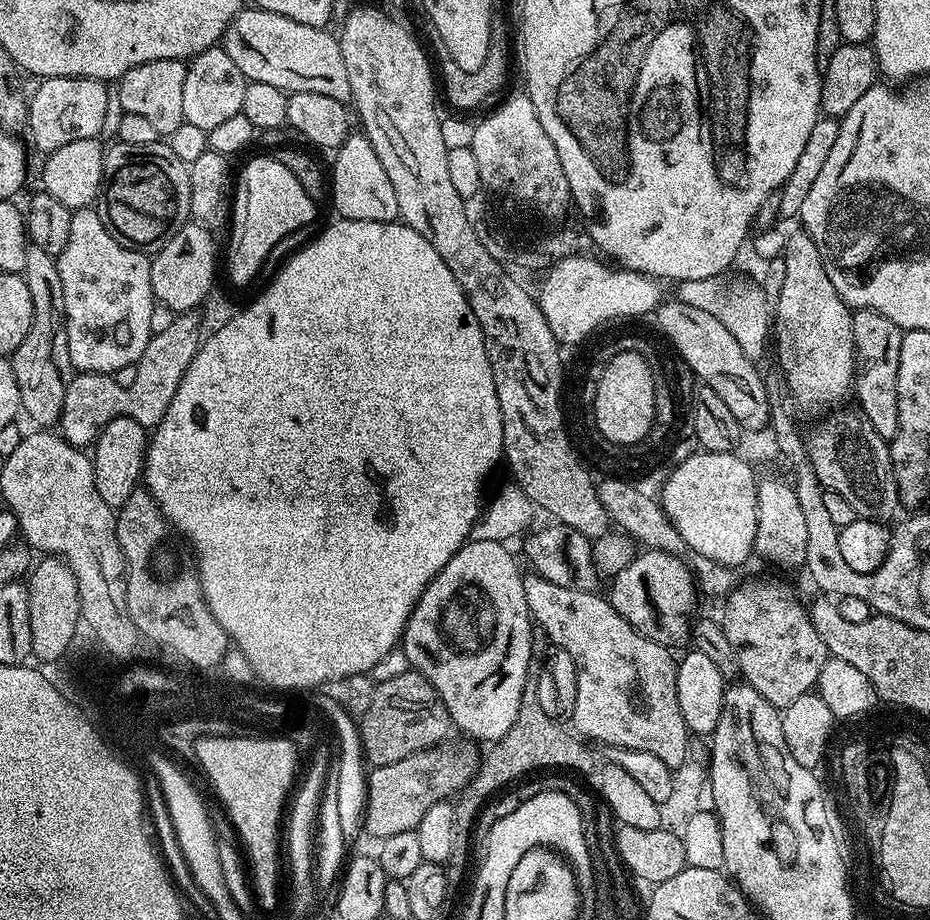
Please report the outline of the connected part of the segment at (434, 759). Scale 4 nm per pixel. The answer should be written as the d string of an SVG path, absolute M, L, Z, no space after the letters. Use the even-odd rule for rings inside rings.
M427 748L410 758L390 762L390 766L378 766L367 773L367 800L364 808L363 831L376 842L391 838L393 834L414 832L422 822L426 810L440 800L455 797L462 787L460 771L468 760L464 748Z

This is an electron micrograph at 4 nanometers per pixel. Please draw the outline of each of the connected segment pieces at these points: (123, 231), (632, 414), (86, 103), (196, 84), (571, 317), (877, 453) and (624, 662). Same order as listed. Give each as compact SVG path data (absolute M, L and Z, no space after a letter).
M157 142L146 146L130 146L113 143L104 154L104 180L100 183L100 195L94 204L106 230L120 244L133 248L135 252L155 253L156 249L166 246L182 226L189 223L190 210L190 174L188 165L183 164L168 149L167 143Z
M620 350L610 359L601 372L598 394L594 394L593 412L596 428L612 443L636 444L646 438L655 421L656 399L650 366L640 352Z
M50 76L39 81L36 93L28 100L28 123L26 131L32 135L32 144L41 154L62 150L69 142L82 138L97 139L102 130L102 120L106 118L107 90L109 85L103 80L74 78L73 76Z
M223 47L208 48L202 54L192 57L188 64L186 87L182 93L184 123L190 126L198 126L203 132L208 133L210 130L214 130L214 126L219 126L224 119L234 118L234 114L244 110L244 99L249 83L249 80L242 74L242 70L238 70L238 66L234 66L230 54L226 54Z
M592 254L561 256L540 276L540 289L535 289L534 292L536 303L547 313L556 334L564 340L580 339L584 332L595 333L599 324L604 324L607 320L620 320L623 316L644 316L647 312L648 315L655 313L662 303L661 285L653 277L644 276L641 272L629 272L627 268L600 260L595 260Z
M836 410L831 413L832 418L828 424L816 424L812 428L812 433L806 436L806 447L808 450L808 457L810 462L814 466L814 474L818 474L821 484L824 485L827 491L833 492L834 494L842 494L842 498L846 498L846 502L850 502L850 506L854 506L857 517L866 520L879 520L881 522L891 521L891 516L895 514L896 508L901 507L900 495L896 489L896 479L892 473L892 454L890 451L889 441L883 440L878 434L878 430L874 430L874 426L870 426L870 422L865 420L863 415L859 411L853 410L853 412L840 412L844 410Z
M537 574L524 576L526 590L526 606L532 615L535 627L545 632L555 647L566 650L570 658L574 658L574 666L578 666L578 698L574 698L574 710L570 714L571 727L585 741L597 740L603 746L629 748L630 750L647 750L666 762L666 766L675 770L682 764L690 743L690 733L682 718L682 710L678 710L678 690L676 689L677 661L667 647L634 630L618 610L612 608L603 595L595 591L566 589L546 581Z

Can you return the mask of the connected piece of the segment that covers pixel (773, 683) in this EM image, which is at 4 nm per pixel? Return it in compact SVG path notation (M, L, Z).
M748 580L737 583L723 601L724 613L718 616L721 630L726 634L730 646L734 646L736 661L740 667L740 676L766 702L770 702L781 710L790 706L794 698L802 698L815 689L818 674L822 674L822 666L829 658L822 638L814 631L814 622L808 616L807 607L796 601L796 596L780 580Z

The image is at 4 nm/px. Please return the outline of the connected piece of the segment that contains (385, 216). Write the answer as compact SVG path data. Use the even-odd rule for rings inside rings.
M349 135L335 156L332 172L330 168L330 200L332 196L332 204L337 212L335 215L345 220L393 223L400 215L398 197L394 194L394 186L390 186L390 178L386 178L386 170L382 170L382 162L378 162L378 154L374 154L367 136Z

